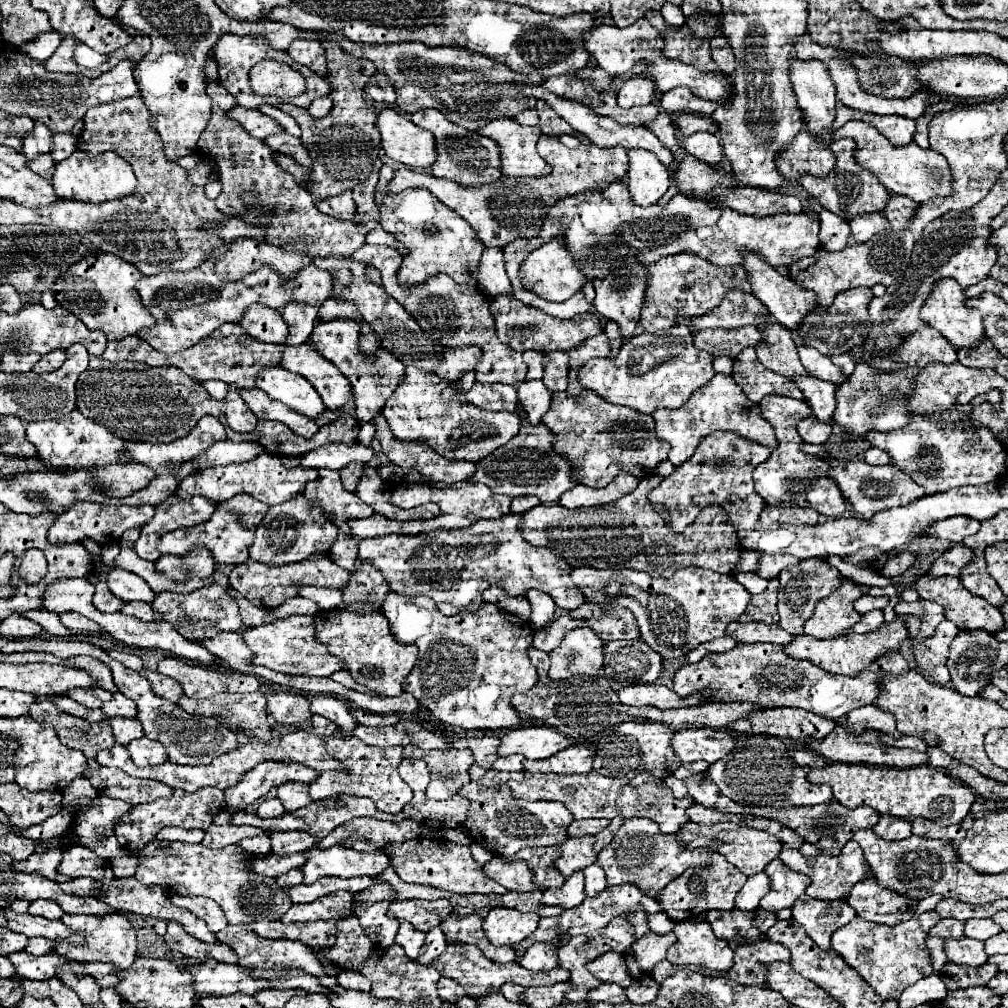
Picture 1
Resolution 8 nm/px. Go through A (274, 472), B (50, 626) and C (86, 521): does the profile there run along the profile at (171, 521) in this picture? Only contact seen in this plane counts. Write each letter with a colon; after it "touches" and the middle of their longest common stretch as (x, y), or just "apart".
A: touches (193, 494)
B: apart
C: touches (150, 519)

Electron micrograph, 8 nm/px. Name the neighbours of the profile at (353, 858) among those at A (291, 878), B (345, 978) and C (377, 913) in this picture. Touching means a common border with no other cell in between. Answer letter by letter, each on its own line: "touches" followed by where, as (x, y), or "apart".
A: touches (302, 874)
B: apart
C: apart

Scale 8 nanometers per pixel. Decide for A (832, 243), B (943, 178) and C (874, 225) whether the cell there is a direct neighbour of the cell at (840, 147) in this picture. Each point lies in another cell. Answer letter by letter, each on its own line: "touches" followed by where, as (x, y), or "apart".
A: touches (827, 208)
B: touches (860, 165)
C: touches (864, 212)

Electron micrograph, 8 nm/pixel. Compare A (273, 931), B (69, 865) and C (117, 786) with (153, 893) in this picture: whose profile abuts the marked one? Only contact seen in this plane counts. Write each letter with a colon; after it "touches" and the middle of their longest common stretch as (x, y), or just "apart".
A: touches (152, 884)
B: touches (105, 881)
C: apart

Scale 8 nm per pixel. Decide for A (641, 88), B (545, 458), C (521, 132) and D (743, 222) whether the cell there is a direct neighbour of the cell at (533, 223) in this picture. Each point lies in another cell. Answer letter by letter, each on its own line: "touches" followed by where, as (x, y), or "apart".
A: apart
B: apart
C: touches (541, 158)
D: touches (554, 204)

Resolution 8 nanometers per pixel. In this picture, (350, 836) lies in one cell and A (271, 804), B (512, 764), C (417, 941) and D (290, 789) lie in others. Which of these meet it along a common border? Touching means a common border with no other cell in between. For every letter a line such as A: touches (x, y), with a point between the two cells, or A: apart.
A: apart
B: apart
C: apart
D: apart

